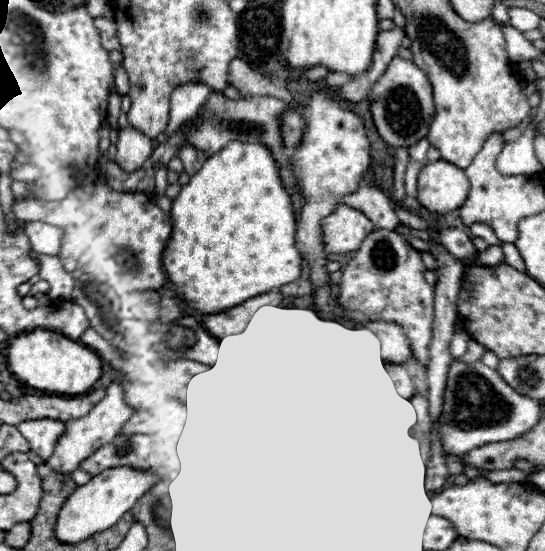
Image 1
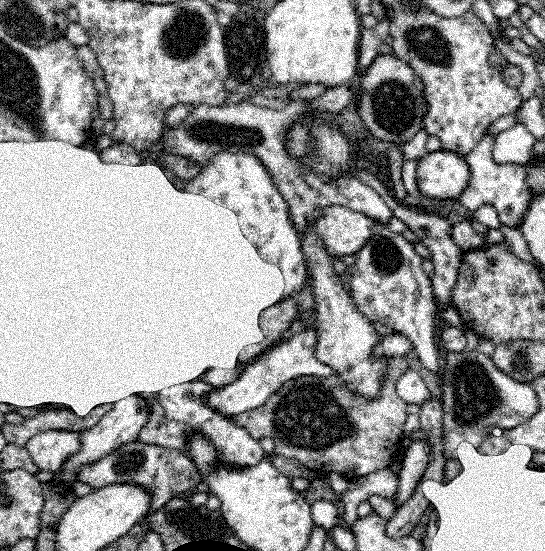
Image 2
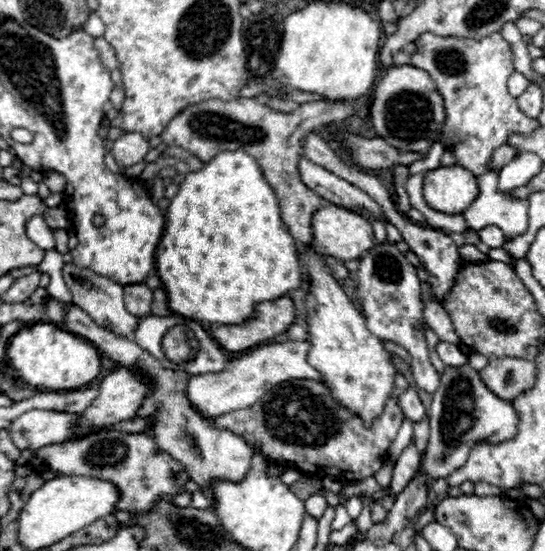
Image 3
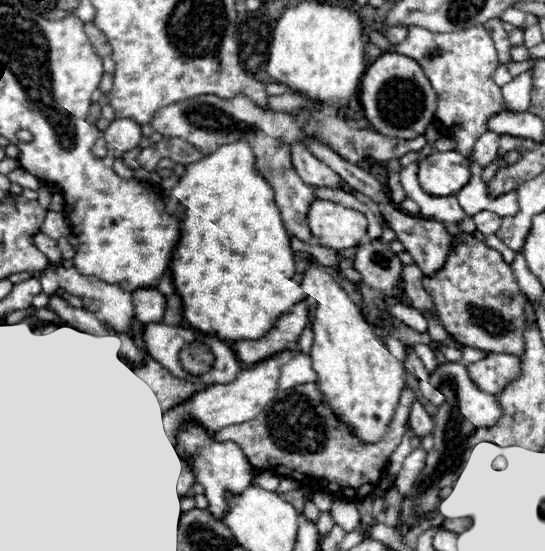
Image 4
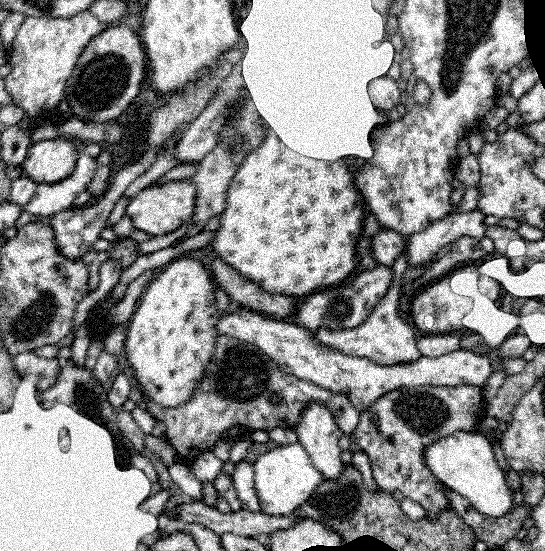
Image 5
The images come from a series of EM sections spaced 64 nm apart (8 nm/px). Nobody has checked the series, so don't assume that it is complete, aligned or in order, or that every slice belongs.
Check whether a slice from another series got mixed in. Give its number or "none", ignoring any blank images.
none

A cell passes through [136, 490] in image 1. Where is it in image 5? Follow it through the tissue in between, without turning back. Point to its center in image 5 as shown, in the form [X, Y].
[468, 463]

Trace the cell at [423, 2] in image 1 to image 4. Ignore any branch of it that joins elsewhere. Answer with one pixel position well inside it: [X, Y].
[460, 66]

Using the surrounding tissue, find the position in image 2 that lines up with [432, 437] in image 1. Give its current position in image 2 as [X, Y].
[446, 431]

